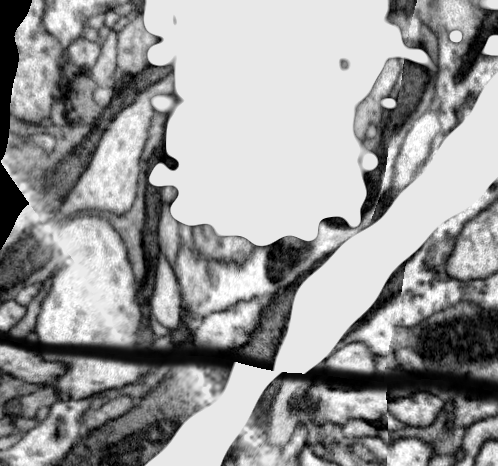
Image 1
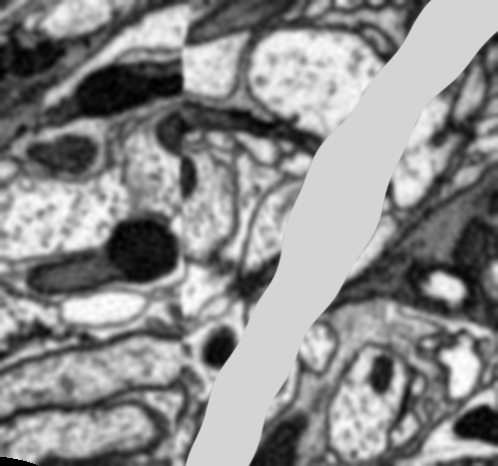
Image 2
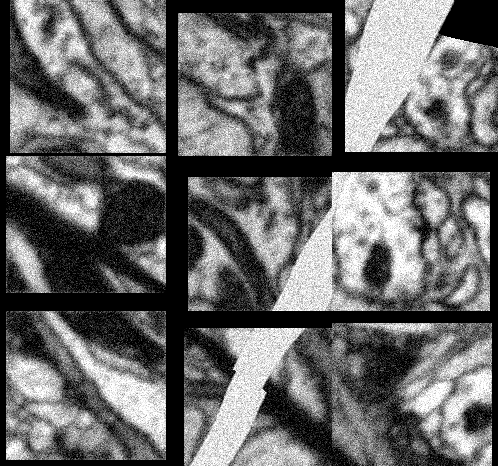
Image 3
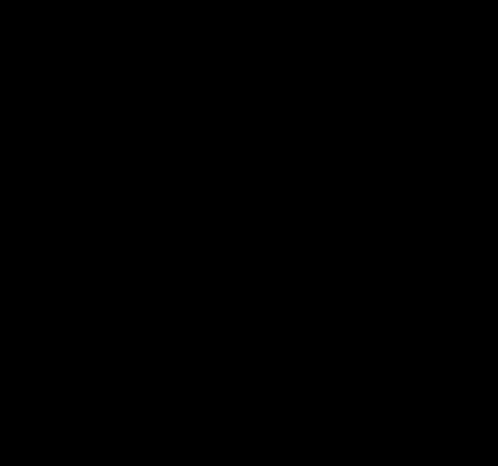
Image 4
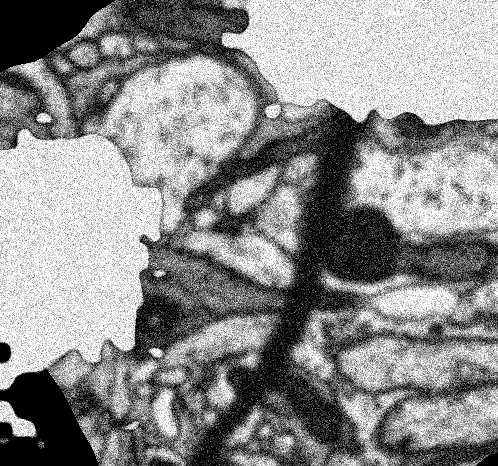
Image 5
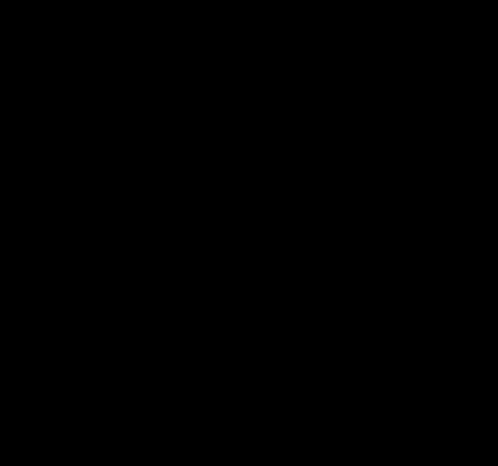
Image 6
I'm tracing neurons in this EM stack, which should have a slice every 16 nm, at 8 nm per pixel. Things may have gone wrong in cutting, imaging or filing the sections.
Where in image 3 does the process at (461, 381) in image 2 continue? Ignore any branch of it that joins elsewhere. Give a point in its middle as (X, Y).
(467, 289)

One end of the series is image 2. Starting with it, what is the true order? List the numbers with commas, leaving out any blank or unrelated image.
2, 5, 1, 3

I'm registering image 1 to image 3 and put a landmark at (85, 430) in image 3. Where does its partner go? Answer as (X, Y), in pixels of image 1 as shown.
(92, 97)

